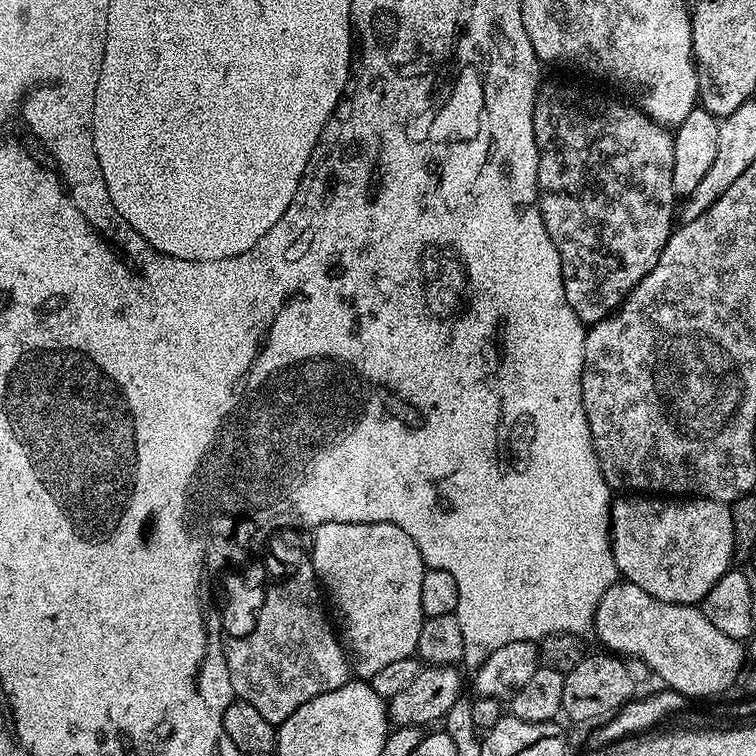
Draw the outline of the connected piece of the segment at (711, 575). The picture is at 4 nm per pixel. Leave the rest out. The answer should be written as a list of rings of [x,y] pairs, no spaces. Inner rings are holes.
[[[625,497],[612,506],[612,553],[617,573],[662,602],[699,605],[734,564],[731,507],[703,498]]]

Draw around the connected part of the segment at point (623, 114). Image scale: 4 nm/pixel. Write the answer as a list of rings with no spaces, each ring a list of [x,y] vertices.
[[[541,83],[540,93],[536,95],[536,198],[542,222],[558,250],[566,302],[570,302],[570,310],[574,310],[585,326],[605,320],[623,304],[634,286],[638,286],[645,274],[654,270],[674,231],[672,216],[674,220],[678,197],[674,190],[673,133],[665,125],[653,123],[639,107],[631,107],[587,96],[564,84]]]

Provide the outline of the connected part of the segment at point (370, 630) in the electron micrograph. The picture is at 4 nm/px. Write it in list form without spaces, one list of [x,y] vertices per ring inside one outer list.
[[[326,522],[318,524],[312,535],[310,562],[316,571],[331,607],[340,615],[338,632],[350,653],[350,668],[357,677],[371,678],[387,664],[399,662],[407,656],[416,656],[418,634],[422,631],[425,614],[422,610],[422,578],[426,565],[414,538],[406,530],[386,522]]]

